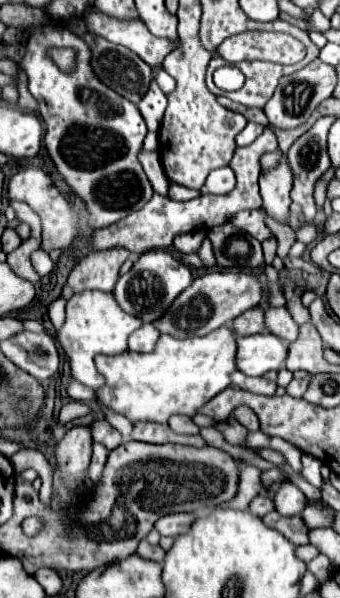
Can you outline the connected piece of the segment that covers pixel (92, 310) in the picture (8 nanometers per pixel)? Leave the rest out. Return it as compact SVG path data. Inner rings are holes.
M84 291L76 297L72 297L66 305L66 321L64 327L58 335L58 341L64 355L70 361L70 375L72 379L76 379L78 383L98 391L104 387L104 377L102 373L96 369L94 357L96 355L118 355L128 351L128 337L142 325L142 321L138 317L132 317L128 313L124 313L118 305L116 299L112 297L112 293L104 293L102 291Z

